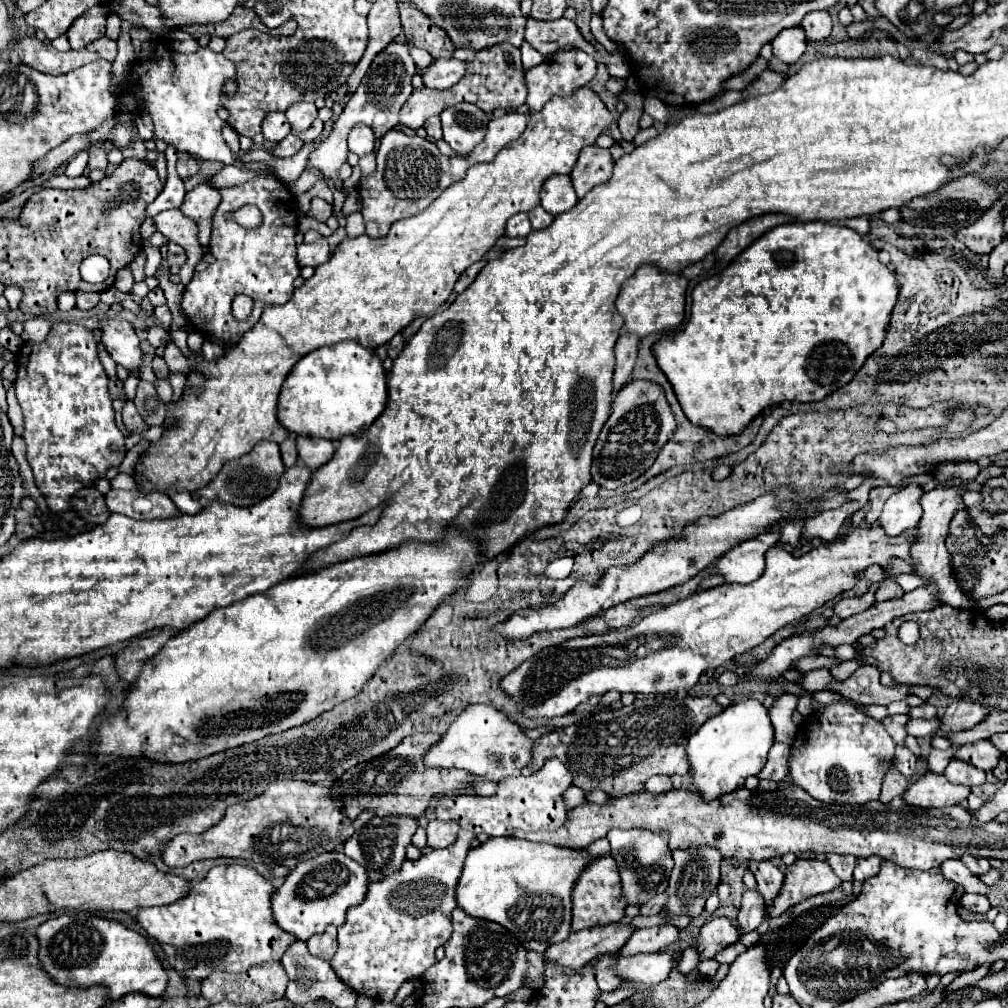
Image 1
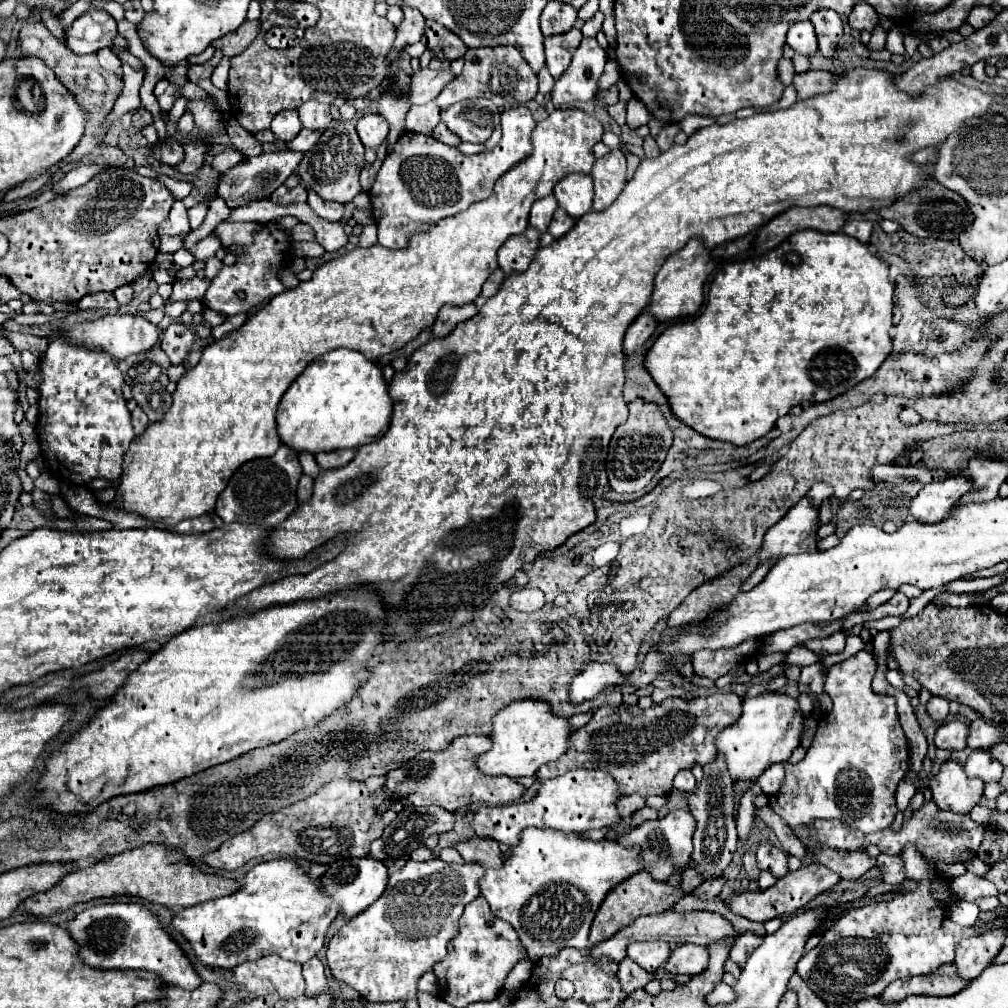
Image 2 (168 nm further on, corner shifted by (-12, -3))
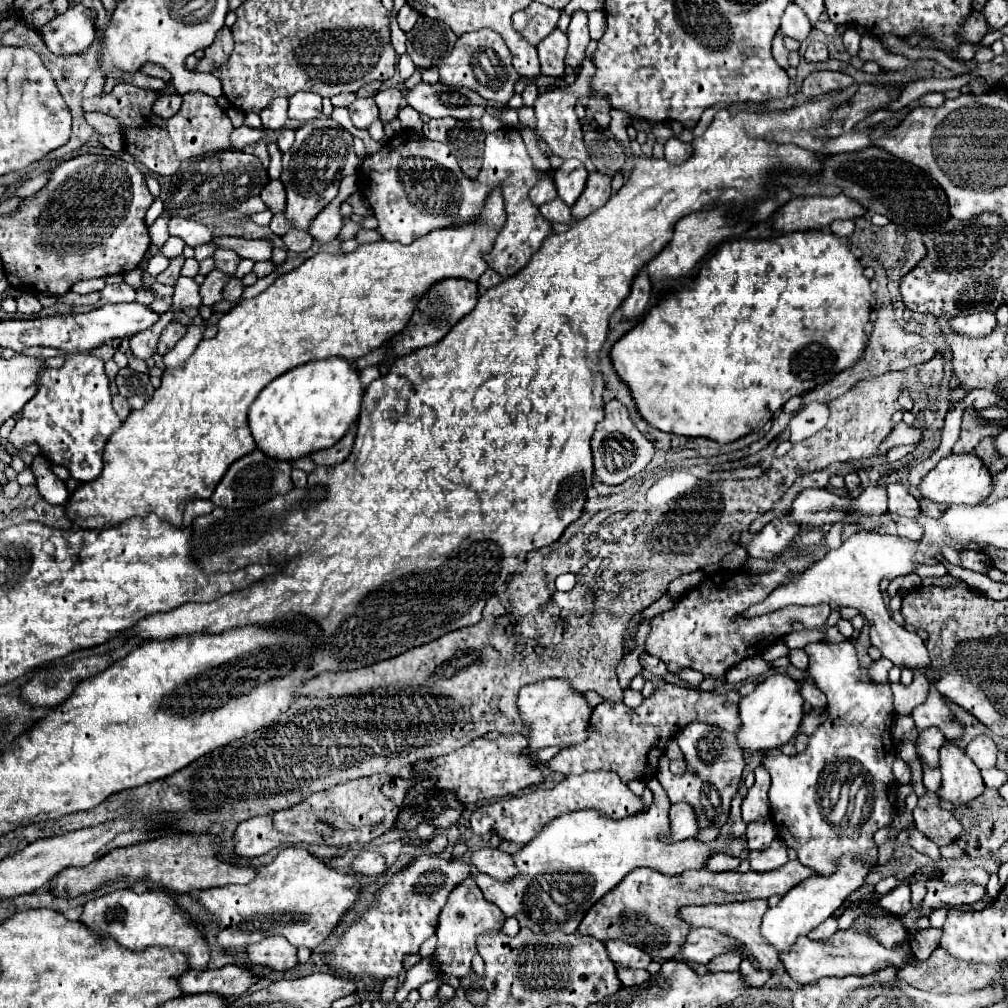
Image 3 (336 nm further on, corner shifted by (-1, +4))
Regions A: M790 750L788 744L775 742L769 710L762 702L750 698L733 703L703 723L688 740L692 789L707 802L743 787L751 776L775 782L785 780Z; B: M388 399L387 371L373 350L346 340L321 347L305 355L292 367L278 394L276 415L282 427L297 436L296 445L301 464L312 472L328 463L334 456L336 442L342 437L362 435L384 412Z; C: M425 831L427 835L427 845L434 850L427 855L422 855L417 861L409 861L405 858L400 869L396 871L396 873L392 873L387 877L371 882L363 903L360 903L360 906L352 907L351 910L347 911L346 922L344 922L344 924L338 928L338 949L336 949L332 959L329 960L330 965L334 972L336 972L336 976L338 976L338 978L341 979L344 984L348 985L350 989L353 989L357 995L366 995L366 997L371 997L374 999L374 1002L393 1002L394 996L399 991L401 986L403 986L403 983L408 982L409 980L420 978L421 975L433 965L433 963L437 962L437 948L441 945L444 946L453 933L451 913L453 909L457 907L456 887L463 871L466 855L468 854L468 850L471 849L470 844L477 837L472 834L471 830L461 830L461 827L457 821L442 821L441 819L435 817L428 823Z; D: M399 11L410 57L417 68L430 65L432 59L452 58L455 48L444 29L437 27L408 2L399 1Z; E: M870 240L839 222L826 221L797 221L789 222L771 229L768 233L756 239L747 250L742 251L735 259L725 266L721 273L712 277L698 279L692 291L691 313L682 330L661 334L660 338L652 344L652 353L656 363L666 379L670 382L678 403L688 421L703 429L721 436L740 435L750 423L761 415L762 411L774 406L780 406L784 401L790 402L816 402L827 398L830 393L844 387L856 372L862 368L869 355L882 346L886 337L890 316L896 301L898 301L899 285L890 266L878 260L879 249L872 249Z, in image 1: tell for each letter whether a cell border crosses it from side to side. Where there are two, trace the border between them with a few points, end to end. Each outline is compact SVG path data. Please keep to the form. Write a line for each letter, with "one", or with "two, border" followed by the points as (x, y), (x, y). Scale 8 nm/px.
A: two, border (775, 742), (770, 747), (766, 760), (757, 775)
B: two, border (297, 436), (316, 436), (332, 440), (335, 443)
C: two, border (461, 830), (454, 842), (449, 846), (434, 849)
D: two, border (408, 45), (411, 43), (423, 48), (433, 58)
E: one

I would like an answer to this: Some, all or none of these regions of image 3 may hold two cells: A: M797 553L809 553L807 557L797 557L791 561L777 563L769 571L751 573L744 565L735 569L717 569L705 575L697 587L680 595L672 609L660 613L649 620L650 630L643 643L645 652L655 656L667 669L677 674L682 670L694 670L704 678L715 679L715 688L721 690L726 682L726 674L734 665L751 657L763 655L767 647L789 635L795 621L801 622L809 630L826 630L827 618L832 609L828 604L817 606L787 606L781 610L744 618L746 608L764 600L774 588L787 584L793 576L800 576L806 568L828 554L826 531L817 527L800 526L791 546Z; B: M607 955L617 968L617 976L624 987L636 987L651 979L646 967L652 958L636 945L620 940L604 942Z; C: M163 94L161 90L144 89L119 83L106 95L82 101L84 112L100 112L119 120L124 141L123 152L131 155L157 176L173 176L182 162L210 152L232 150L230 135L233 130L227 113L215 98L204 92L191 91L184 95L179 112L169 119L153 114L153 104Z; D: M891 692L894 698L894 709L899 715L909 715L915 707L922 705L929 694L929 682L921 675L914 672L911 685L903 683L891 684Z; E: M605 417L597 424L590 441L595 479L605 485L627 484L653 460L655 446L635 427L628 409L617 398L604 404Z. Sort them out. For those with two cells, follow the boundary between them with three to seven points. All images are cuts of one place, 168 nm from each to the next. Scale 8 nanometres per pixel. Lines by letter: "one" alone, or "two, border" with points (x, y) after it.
A: one
B: two, border (617, 968), (619, 966), (645, 968)
C: one
D: one
E: one

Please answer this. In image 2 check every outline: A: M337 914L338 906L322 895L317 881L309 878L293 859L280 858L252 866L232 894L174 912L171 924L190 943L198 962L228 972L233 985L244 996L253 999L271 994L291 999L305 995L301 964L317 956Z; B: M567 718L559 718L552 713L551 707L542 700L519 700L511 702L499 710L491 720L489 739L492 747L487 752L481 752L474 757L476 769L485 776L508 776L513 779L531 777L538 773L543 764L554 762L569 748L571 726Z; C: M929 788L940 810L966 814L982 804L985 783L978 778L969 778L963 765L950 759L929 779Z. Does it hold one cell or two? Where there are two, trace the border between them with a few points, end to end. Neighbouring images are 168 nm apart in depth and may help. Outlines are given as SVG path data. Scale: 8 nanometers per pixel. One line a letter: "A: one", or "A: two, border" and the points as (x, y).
A: two, border (300, 964), (272, 953), (252, 960), (241, 961), (229, 973)
B: one
C: one

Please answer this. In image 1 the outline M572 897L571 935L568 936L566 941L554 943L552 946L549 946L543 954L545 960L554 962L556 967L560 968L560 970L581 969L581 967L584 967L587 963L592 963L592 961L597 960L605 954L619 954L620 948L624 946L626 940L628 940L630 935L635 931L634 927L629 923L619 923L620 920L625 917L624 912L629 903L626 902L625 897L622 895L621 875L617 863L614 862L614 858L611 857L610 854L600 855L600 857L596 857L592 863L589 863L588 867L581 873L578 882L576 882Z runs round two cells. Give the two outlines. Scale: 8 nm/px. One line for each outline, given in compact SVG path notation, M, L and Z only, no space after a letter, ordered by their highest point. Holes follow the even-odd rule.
M610 854L600 855L589 863L576 882L572 897L572 932L620 922L625 917L624 912L629 905L622 895L621 875L617 863Z
M616 922L609 923L609 925L598 925L593 929L571 932L566 941L549 946L543 955L545 960L554 962L560 970L581 969L587 963L592 963L592 961L605 954L619 954L620 948L624 946L624 943L626 943L626 940L630 938L634 931L634 927L629 923L621 924Z

